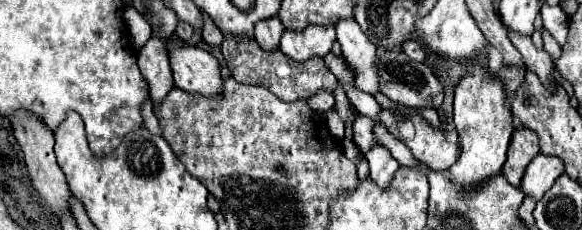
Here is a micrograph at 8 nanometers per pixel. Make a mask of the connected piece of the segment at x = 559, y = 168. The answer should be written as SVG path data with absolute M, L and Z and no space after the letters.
M538 153L530 161L530 165L526 167L526 173L524 173L520 189L522 189L524 195L534 197L536 201L540 201L544 197L544 193L556 181L556 177L562 175L562 173L564 173L564 165L562 165L560 157Z

